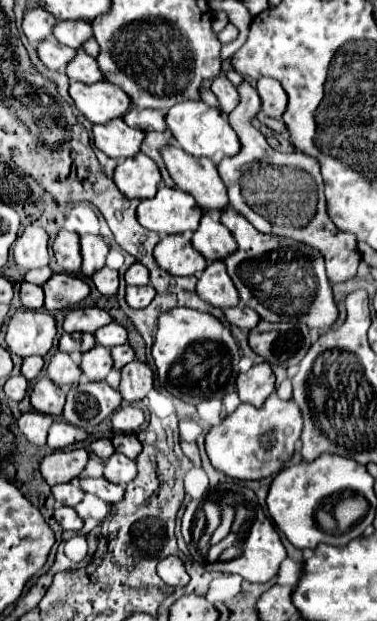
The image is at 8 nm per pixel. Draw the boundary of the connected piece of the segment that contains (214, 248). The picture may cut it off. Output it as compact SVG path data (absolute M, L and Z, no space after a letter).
M204 214L200 228L192 234L192 246L208 260L224 260L230 252L236 250L236 240L230 230L214 216Z

